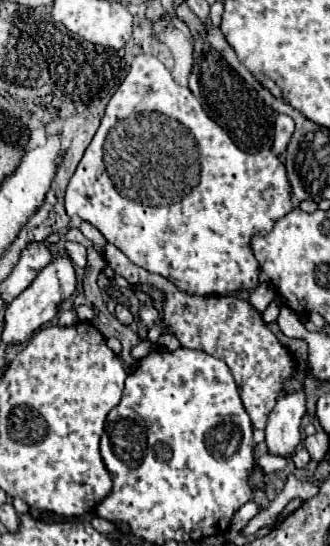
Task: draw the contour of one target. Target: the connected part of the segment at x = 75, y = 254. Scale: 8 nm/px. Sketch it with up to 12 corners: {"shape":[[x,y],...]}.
{"shape":[[67,242],[67,254],[75,266],[85,268],[85,246]]}

